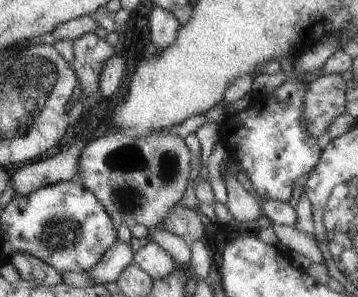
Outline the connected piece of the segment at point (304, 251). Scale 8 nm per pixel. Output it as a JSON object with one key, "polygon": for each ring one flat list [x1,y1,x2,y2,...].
{"polygon":[[275,224,273,227,279,241,289,250,309,258,312,263,324,263,318,242,313,234,298,231,290,226]]}

